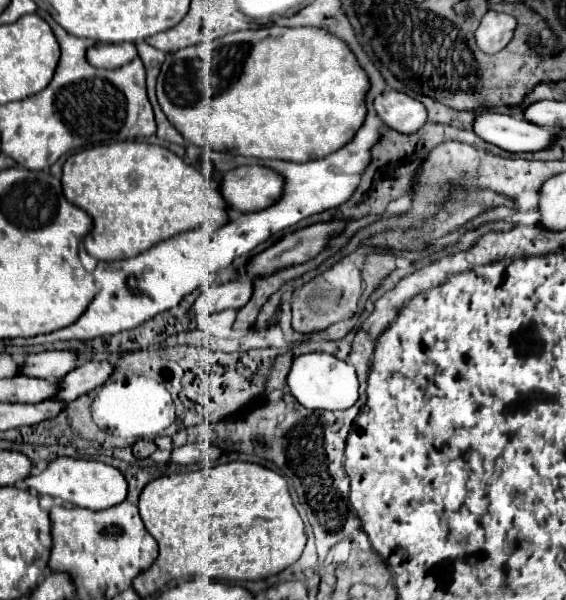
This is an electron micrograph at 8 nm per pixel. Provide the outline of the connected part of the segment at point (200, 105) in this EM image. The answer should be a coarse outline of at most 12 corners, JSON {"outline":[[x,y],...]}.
{"outline":[[322,28],[166,54],[192,144],[310,162],[366,118],[368,76]]}

